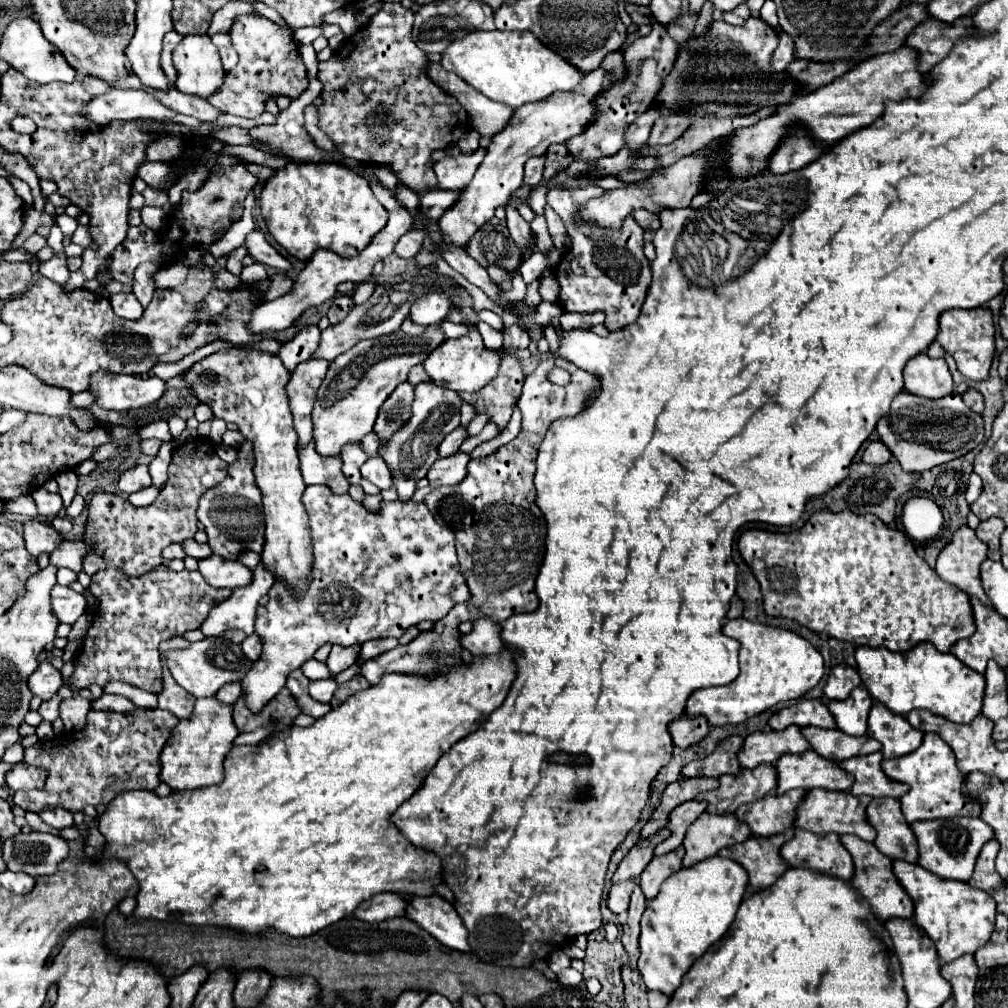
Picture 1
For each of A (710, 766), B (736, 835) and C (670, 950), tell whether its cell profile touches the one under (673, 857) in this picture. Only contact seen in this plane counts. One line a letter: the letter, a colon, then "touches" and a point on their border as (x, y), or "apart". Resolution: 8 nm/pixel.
A: apart
B: touches (684, 854)
C: touches (663, 883)

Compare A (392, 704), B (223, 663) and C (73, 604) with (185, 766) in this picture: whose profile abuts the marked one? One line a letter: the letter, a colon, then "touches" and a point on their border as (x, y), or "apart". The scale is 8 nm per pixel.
A: touches (209, 785)
B: touches (205, 698)
C: apart

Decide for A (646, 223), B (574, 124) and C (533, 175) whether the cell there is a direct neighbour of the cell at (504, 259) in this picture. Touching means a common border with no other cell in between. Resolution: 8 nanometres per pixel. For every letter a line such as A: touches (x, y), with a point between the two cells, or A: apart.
A: apart
B: touches (476, 231)
C: apart

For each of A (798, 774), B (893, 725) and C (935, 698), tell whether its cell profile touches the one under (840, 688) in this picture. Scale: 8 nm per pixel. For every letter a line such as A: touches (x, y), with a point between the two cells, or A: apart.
A: apart
B: apart
C: touches (859, 676)

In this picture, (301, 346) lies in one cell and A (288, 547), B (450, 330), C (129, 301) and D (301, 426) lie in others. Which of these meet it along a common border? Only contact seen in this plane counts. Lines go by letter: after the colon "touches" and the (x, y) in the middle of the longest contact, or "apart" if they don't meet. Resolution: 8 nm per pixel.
A: touches (282, 363)
B: apart
C: apart
D: touches (298, 364)

